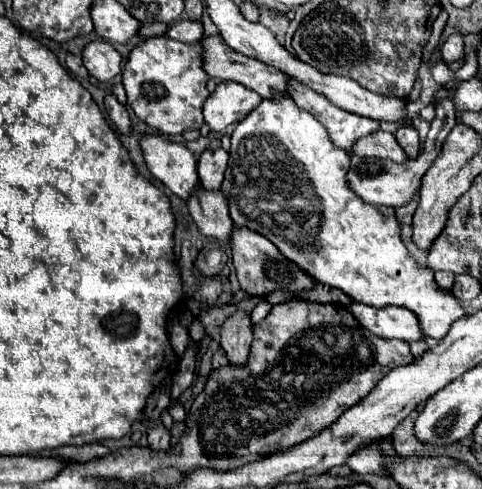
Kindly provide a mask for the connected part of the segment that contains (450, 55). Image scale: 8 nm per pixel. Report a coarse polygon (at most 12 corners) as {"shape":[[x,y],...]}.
{"shape":[[452,35],[442,45],[444,61],[460,61],[464,57],[462,35]]}

